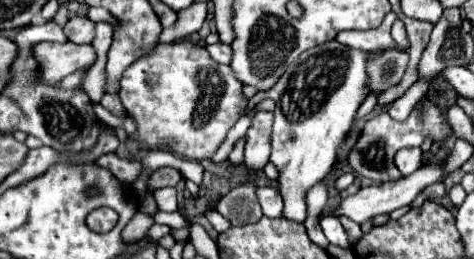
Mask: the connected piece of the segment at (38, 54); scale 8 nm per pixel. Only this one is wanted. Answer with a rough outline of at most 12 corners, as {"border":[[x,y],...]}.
{"border":[[37,42],[39,78],[55,86],[95,62],[91,44]]}

